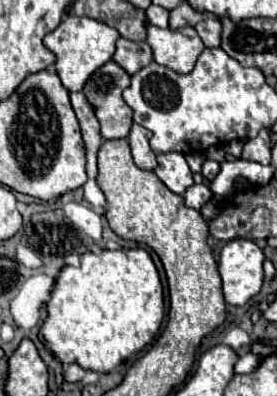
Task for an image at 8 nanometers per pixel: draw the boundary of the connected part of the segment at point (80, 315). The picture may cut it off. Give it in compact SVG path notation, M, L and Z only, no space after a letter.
M142 248L128 250L102 250L100 254L86 252L80 256L80 266L64 266L56 278L52 298L46 304L48 318L40 328L40 342L52 350L62 364L78 364L84 370L110 372L114 366L144 350L164 318L164 294L158 270L150 254Z

